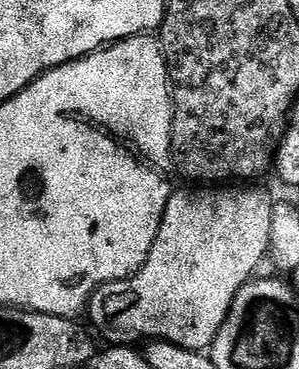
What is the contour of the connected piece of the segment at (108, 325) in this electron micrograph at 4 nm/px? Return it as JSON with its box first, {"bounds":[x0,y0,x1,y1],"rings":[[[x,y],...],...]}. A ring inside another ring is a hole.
{"bounds":[88,187,275,351],"rings":[[[186,187],[190,189],[182,189],[179,193],[171,192],[166,198],[166,210],[162,216],[162,222],[158,228],[156,239],[152,243],[152,251],[148,255],[148,259],[138,270],[130,277],[125,277],[119,281],[109,281],[106,285],[101,285],[98,290],[90,297],[88,306],[88,314],[90,313],[89,324],[98,328],[97,336],[103,337],[106,343],[110,345],[129,345],[133,346],[134,341],[145,342],[150,341],[167,341],[173,345],[179,345],[185,349],[197,349],[206,351],[211,348],[216,339],[216,335],[220,331],[220,327],[224,323],[224,319],[230,314],[230,309],[234,305],[236,295],[242,290],[243,285],[252,280],[259,272],[258,264],[262,260],[267,260],[270,252],[270,236],[272,235],[272,219],[275,202],[270,201],[270,197],[260,190],[254,189],[258,187]]]}

